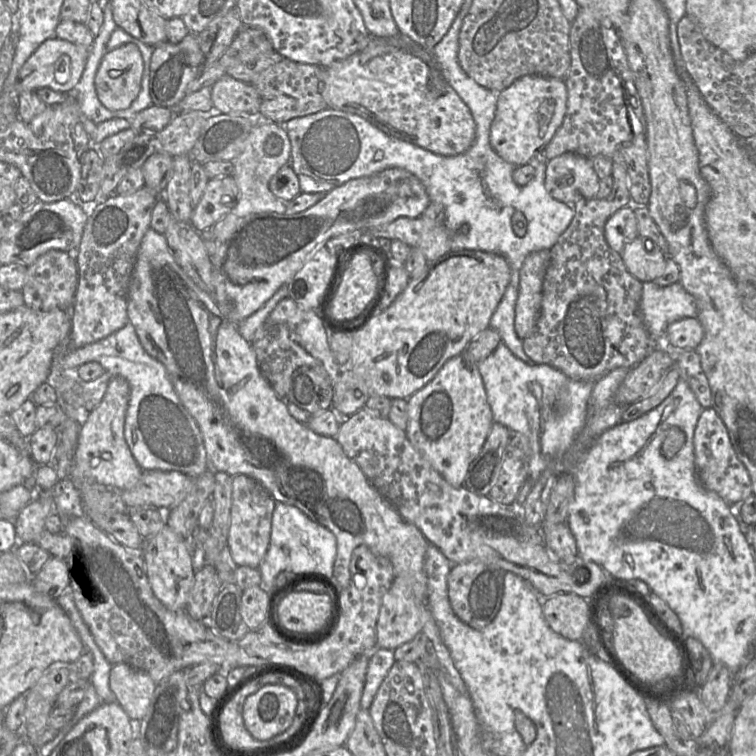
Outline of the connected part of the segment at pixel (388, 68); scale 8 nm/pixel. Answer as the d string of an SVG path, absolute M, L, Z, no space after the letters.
M401 33L391 37L371 35L362 50L324 67L320 93L327 108L357 114L390 137L435 154L461 154L475 139L472 114L443 78L432 51Z

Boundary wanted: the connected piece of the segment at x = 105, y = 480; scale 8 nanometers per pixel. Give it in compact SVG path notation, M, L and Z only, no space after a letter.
M112 376L101 402L91 412L85 413L74 452L74 467L80 469L92 481L116 491L134 487L144 471L134 459L124 437L129 399L130 386L127 380Z

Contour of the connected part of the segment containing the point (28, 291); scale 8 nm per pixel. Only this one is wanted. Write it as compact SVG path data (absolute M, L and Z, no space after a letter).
M50 250L27 267L26 280L21 292L24 304L34 310L69 309L74 303L78 287L78 268L73 253Z

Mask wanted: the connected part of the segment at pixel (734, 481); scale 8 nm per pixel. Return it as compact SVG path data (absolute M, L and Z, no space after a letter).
M713 407L702 410L694 431L693 444L695 476L701 487L715 492L728 505L740 505L753 495L748 471L737 458L727 428Z

